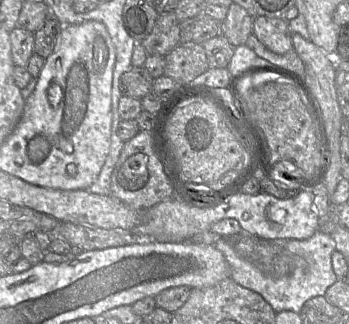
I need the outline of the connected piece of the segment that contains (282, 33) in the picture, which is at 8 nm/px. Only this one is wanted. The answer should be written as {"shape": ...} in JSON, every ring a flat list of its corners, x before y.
{"shape":[[255,17,252,33,276,54,285,54,294,50,289,24,284,18]]}

